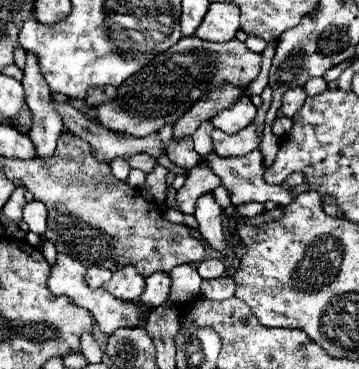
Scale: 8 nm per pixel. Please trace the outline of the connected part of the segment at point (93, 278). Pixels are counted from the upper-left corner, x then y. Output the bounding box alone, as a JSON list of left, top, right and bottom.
[85,266,111,288]

